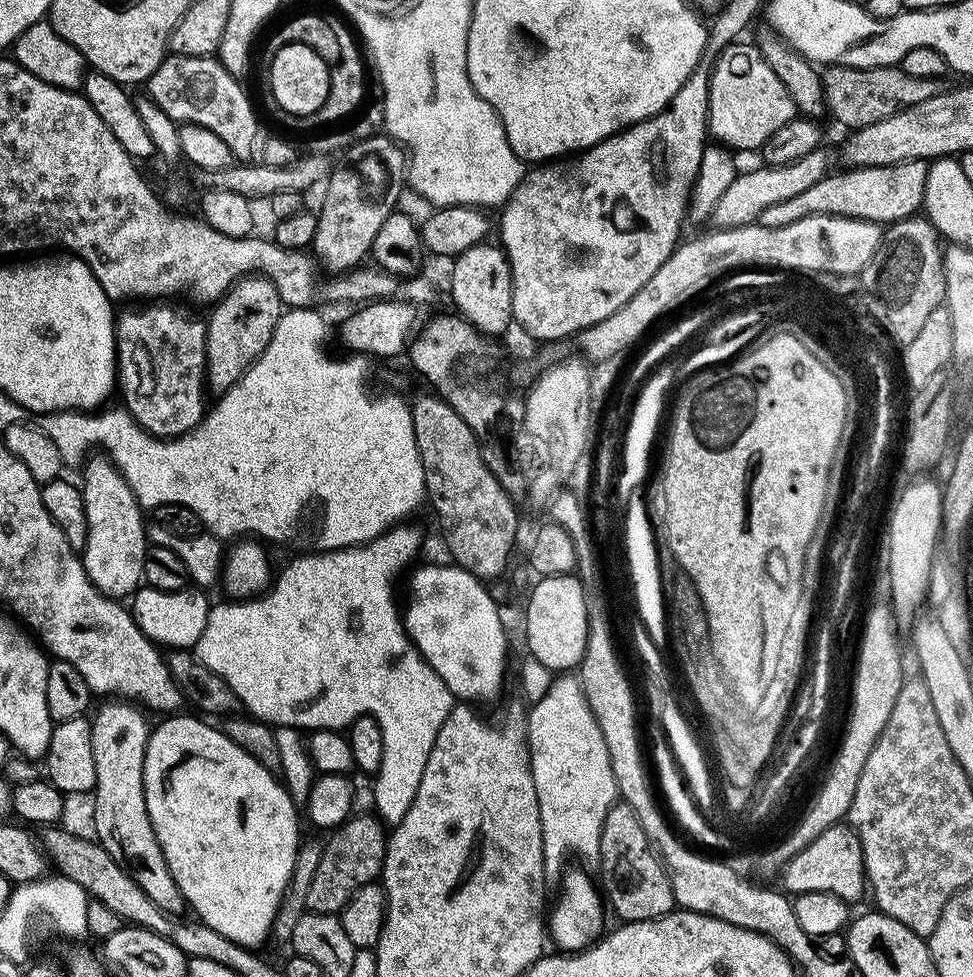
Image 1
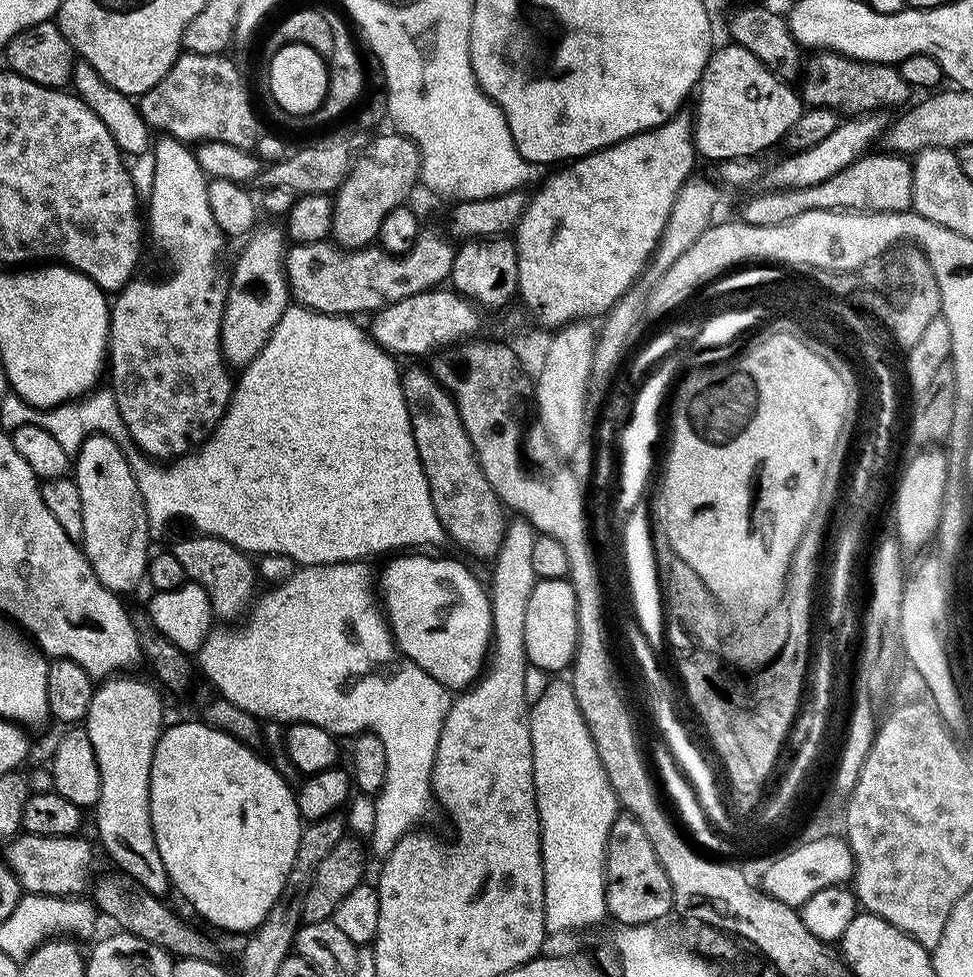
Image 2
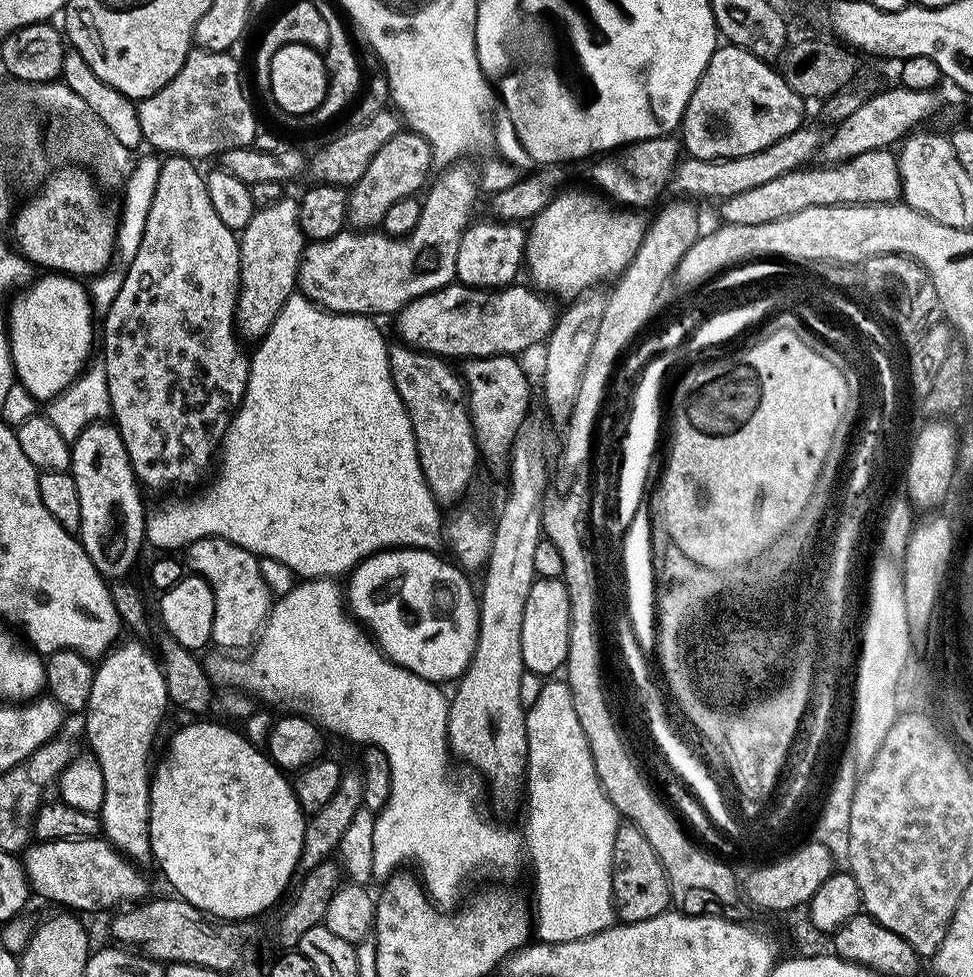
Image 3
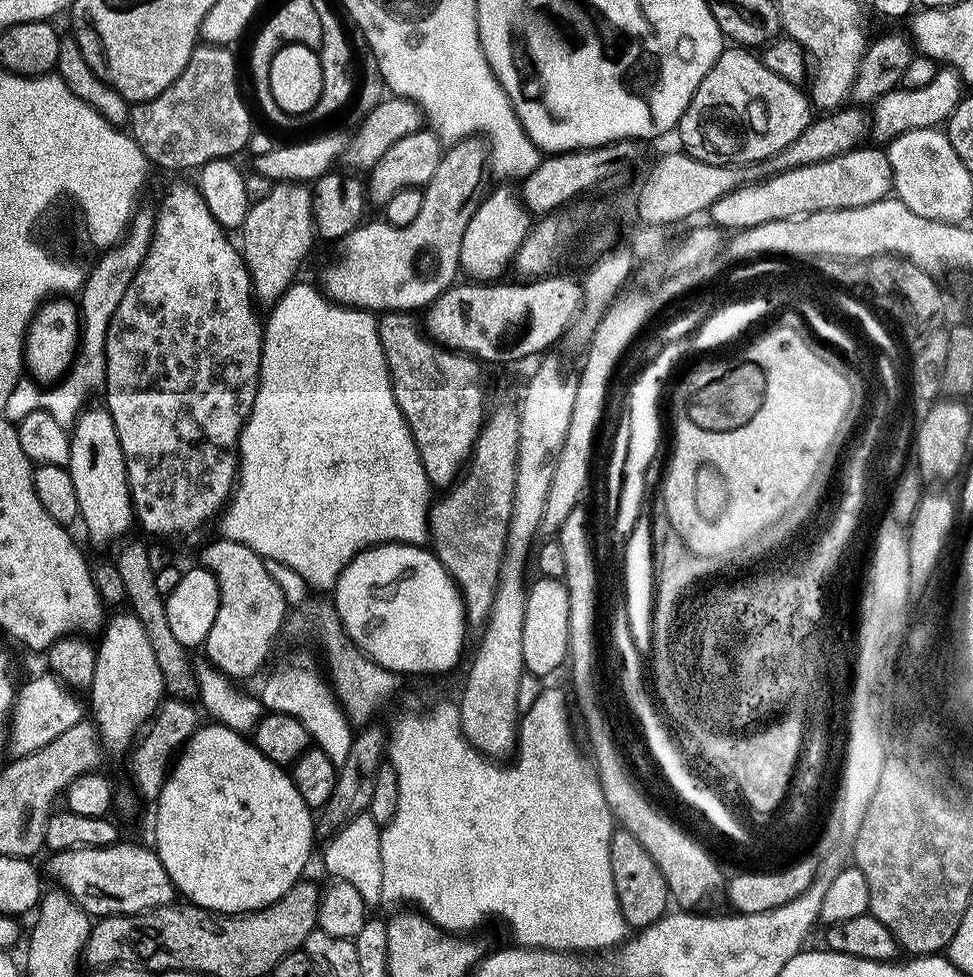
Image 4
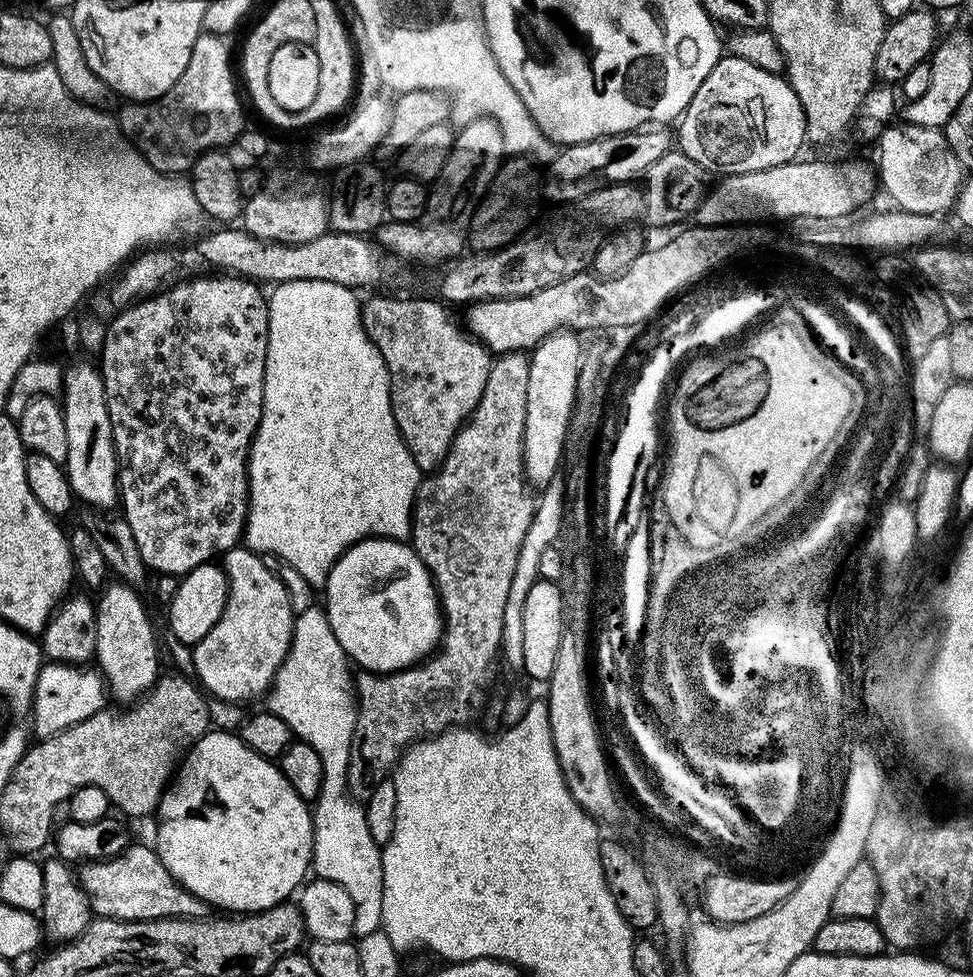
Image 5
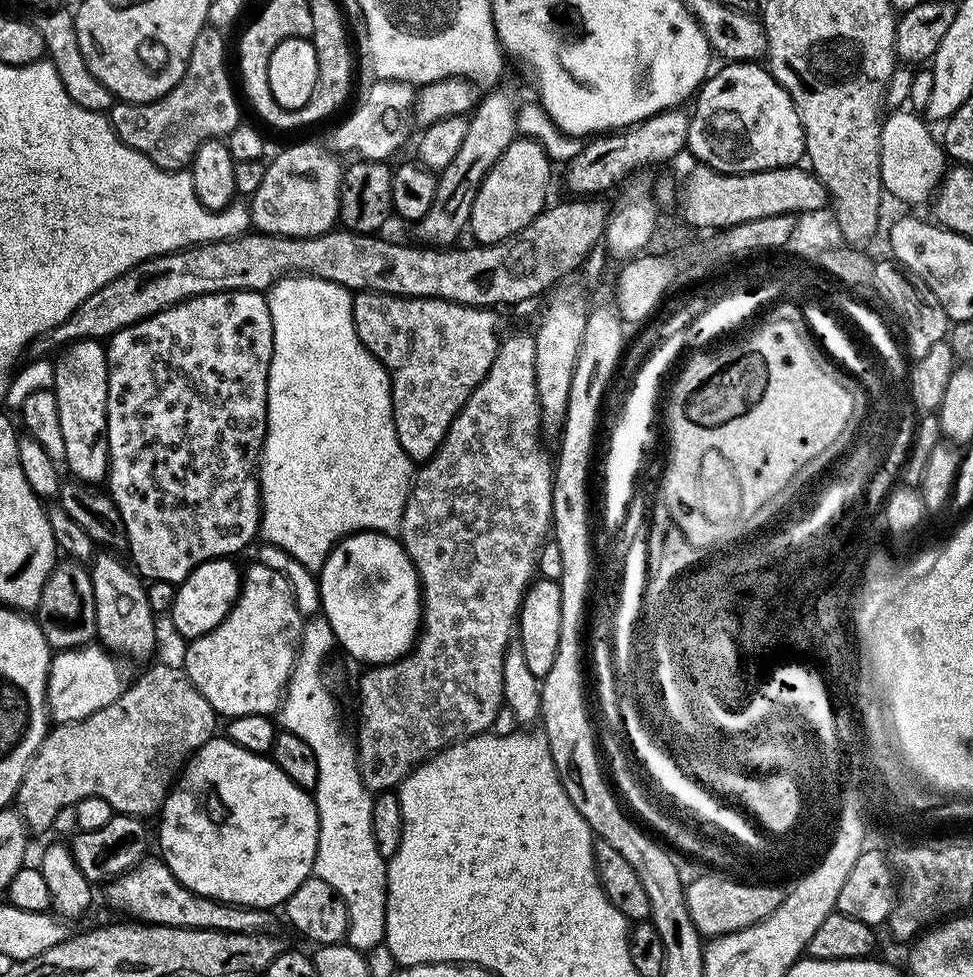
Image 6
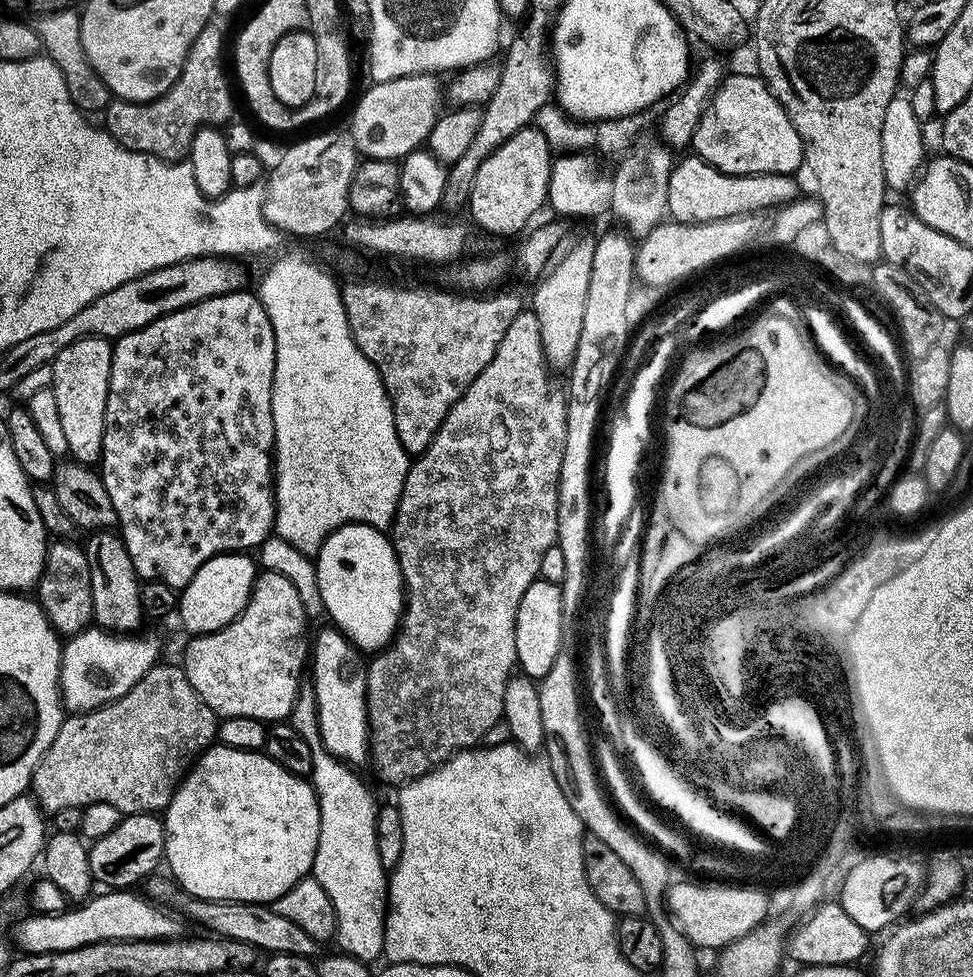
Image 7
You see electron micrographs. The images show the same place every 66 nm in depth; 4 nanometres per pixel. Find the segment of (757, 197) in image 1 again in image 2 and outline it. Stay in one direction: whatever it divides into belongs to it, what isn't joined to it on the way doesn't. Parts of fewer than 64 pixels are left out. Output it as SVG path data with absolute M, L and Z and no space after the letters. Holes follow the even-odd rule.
M885 111L877 113L864 113L860 116L847 117L843 119L828 138L818 142L817 145L799 149L789 153L782 162L765 169L761 176L760 184L763 189L772 191L774 189L802 189L806 186L817 185L838 174L839 170L853 164L865 155L867 148L875 139L881 137L890 123L889 115Z

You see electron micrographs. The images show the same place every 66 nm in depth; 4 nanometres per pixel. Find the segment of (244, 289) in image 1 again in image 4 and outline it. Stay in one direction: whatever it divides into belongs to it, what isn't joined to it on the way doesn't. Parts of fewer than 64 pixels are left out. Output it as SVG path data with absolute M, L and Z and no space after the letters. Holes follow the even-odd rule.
M276 182L273 183L270 194L262 198L262 202L249 204L244 227L239 229L238 236L244 239L242 255L244 264L252 279L252 294L257 301L265 306L277 304L284 296L284 291L291 288L297 279L296 271L300 263L308 256L312 243L317 243L316 223L312 217L312 189L304 182Z

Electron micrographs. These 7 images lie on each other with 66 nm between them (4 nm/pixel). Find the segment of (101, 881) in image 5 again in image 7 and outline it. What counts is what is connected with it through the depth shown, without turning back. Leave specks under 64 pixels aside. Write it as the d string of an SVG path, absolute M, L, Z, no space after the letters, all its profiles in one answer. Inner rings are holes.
M160 874L153 875L146 884L146 895L149 900L160 906L171 905L185 921L193 920L201 924L205 933L222 936L226 940L237 940L254 946L264 954L298 954L309 958L317 955L318 942L302 930L302 926L290 922L290 918L282 918L275 907L267 904L251 904L237 900L203 900L191 896L189 892L177 886L171 879L163 880ZM148 888L148 889L147 889ZM172 900L172 904L170 903ZM316 952L316 953L315 953Z

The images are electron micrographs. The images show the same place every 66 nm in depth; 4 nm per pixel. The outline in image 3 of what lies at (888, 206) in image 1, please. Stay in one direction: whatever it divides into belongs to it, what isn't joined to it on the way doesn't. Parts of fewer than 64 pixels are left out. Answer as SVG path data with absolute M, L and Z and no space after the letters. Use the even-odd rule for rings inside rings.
M887 148L870 150L838 164L812 167L816 166L798 168L790 174L782 174L782 178L754 186L754 190L726 198L719 205L719 219L725 224L762 226L762 222L778 222L778 218L790 218L790 214L798 214L798 210L806 210L810 206L890 204L901 199L900 161Z

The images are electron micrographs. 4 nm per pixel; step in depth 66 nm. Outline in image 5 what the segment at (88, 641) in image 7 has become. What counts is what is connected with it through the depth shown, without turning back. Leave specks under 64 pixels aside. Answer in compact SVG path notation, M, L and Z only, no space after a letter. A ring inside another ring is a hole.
M41 663L32 699L32 732L37 737L53 736L94 714L105 711L104 677L92 666Z

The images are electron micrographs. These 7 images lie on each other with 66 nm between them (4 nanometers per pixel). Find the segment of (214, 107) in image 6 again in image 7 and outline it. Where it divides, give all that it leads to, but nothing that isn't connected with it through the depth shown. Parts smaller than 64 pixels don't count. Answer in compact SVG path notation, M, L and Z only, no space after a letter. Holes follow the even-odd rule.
M215 26L204 28L194 38L182 74L166 94L145 104L113 99L102 113L102 127L126 150L141 152L159 160L180 162L187 157L190 142L199 128L224 126L233 119L232 96L220 65L224 40Z

